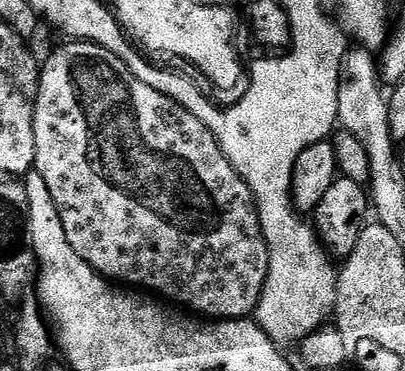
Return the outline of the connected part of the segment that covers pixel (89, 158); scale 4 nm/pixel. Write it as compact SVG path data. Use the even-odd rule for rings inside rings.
M69 39L64 43L68 44L54 49L49 54L48 61L46 59L43 61L40 70L40 85L34 106L34 142L36 143L34 171L42 174L46 182L46 190L50 190L50 198L54 198L54 206L58 206L58 214L62 218L62 230L70 246L74 246L76 253L95 272L99 272L109 281L119 282L136 290L147 290L161 297L169 296L170 299L177 300L172 302L177 305L185 304L180 306L204 318L242 320L251 317L256 311L268 277L268 247L264 241L256 199L252 196L250 186L246 186L238 170L234 170L234 166L226 158L226 154L221 150L219 142L210 129L201 120L194 118L190 110L171 100L166 94L154 90L154 86L146 86L146 82L138 79L126 66L126 62L118 58L118 54L97 44L91 44L88 40Z

